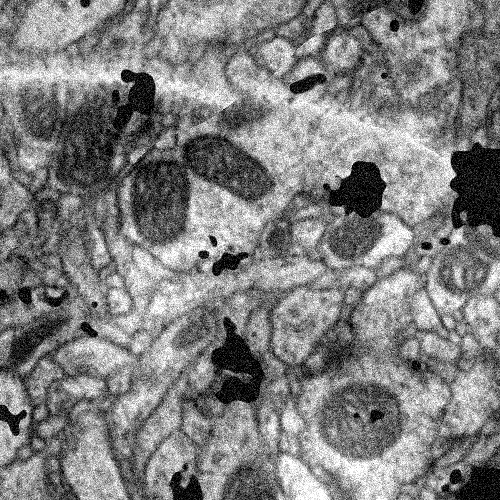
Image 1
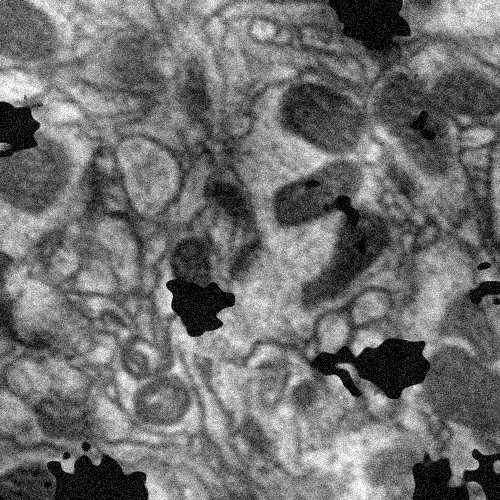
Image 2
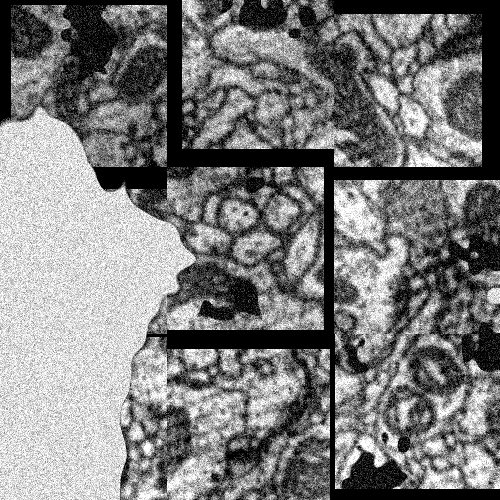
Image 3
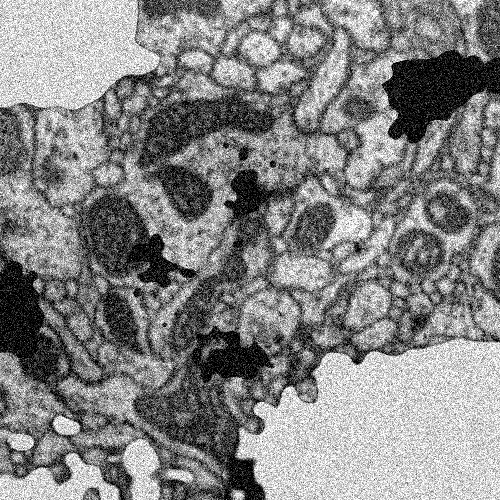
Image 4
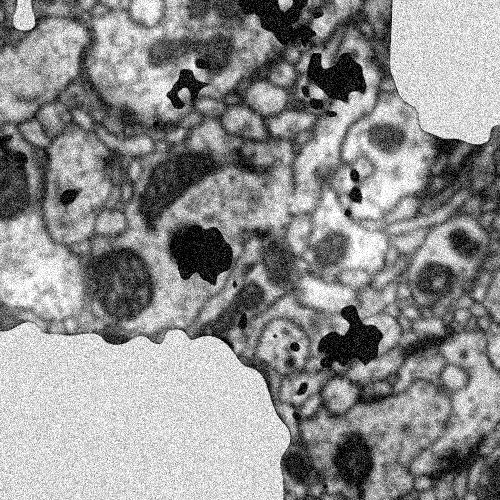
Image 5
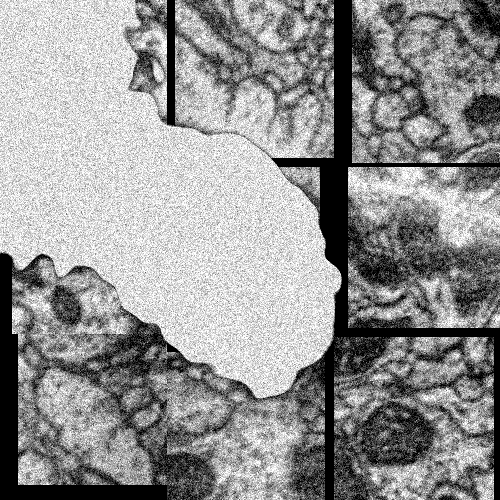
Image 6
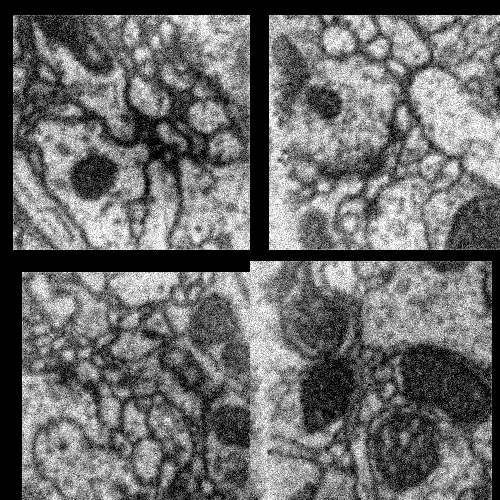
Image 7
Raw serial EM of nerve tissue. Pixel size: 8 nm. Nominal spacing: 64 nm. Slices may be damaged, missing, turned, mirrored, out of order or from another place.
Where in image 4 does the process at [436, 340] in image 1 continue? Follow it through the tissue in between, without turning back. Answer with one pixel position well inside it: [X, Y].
[381, 334]

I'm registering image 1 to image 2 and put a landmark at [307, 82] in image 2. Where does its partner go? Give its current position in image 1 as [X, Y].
[139, 236]

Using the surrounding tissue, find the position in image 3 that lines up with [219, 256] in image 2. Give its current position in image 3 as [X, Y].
[117, 59]

